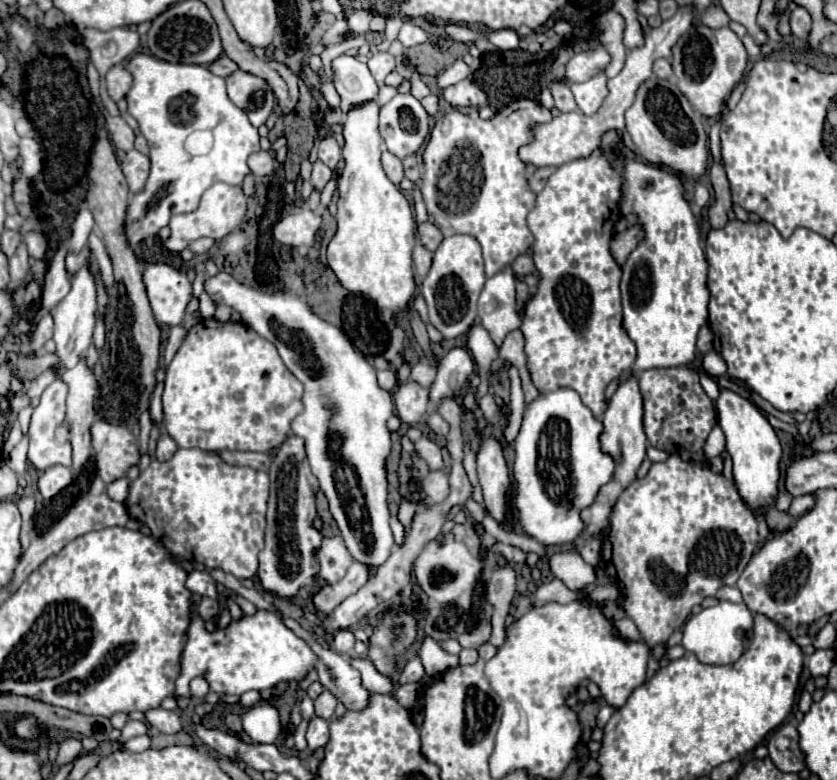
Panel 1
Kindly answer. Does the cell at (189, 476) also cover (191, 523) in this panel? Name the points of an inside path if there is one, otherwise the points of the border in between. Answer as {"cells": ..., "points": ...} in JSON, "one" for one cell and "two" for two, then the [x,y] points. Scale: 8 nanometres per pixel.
{"cells":"one","points":[[198,500]]}

